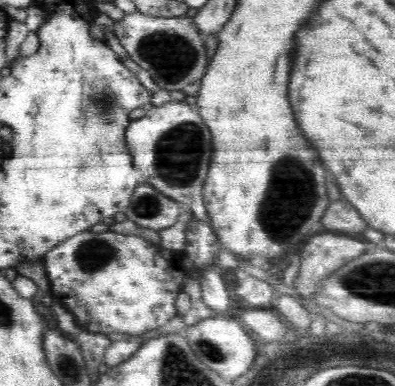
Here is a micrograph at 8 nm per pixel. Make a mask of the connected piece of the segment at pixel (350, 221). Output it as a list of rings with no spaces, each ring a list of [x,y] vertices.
[[[346,198],[334,200],[328,206],[321,218],[321,224],[325,230],[350,234],[362,233],[370,228],[368,220],[364,219],[360,210],[354,208],[352,202]]]

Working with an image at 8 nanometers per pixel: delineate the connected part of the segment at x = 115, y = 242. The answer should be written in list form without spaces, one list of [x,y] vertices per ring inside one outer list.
[[[78,231],[73,235],[63,238],[60,242],[57,242],[51,250],[48,250],[44,256],[45,268],[47,270],[47,276],[51,286],[51,293],[58,297],[61,301],[72,308],[72,314],[75,315],[76,321],[82,328],[88,328],[90,331],[104,333],[109,336],[127,336],[127,335],[141,335],[150,330],[156,330],[160,326],[168,324],[177,311],[174,308],[176,304],[176,298],[178,294],[183,292],[182,286],[184,286],[184,278],[187,276],[186,268],[183,266],[183,260],[179,255],[179,252],[165,249],[160,244],[154,244],[142,238],[139,234],[114,234],[114,232],[100,232],[100,234],[92,234],[92,232]]]

